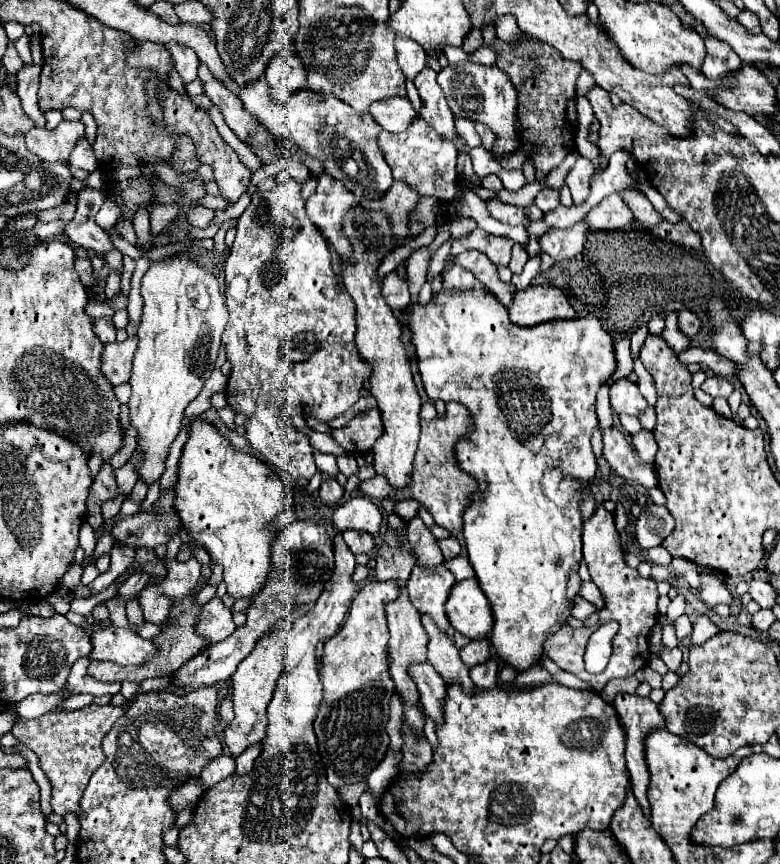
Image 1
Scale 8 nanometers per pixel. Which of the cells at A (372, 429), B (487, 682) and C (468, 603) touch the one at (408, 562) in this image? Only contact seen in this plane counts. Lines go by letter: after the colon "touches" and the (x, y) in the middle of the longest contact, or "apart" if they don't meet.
A: apart
B: apart
C: apart

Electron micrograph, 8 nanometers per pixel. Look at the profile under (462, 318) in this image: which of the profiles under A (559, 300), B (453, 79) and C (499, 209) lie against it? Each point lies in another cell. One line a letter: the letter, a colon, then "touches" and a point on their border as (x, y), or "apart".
A: touches (538, 323)
B: apart
C: apart

